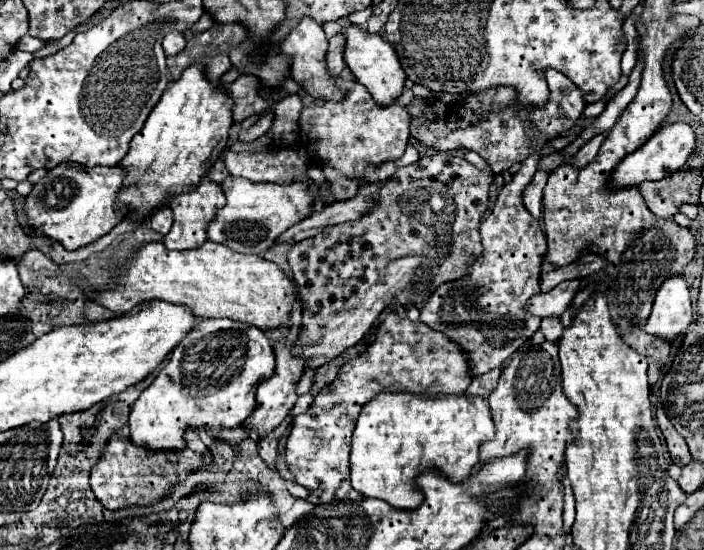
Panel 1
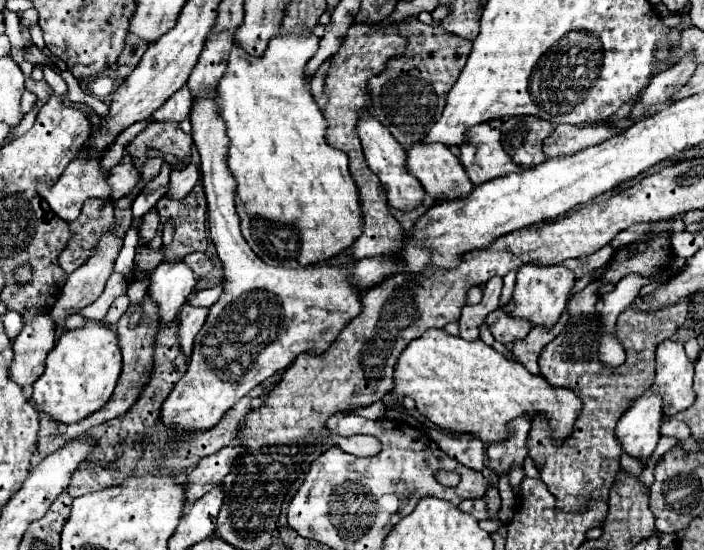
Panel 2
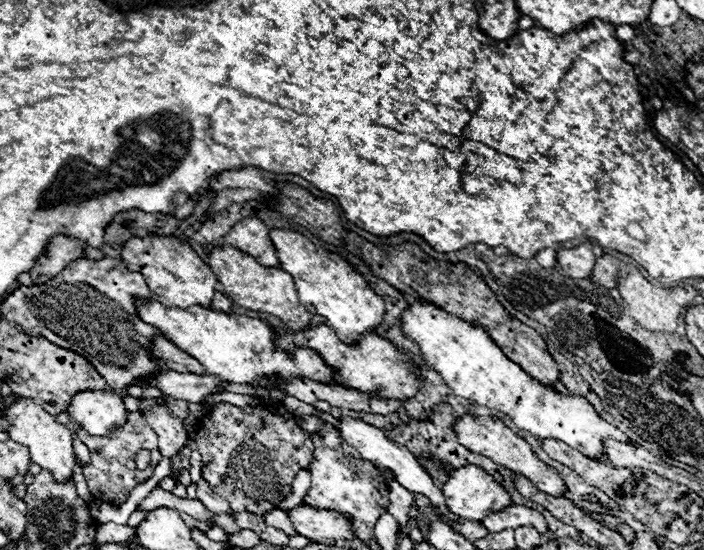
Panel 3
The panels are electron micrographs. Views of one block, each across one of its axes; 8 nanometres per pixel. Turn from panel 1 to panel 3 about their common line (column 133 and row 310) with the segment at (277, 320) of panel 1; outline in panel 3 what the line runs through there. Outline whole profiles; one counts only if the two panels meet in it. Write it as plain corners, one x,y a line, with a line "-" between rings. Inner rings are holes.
226,244
210,250
206,264
212,268
218,282
222,284
224,296
230,298
232,302
236,302
238,306
250,308
256,312
274,314
274,316
282,318
282,322
288,328
292,328
294,332
304,330
308,326
308,322
312,320
312,314
298,302
294,280
282,268
266,268
266,266
258,264
252,256
244,254
242,250
238,250
234,246
226,246

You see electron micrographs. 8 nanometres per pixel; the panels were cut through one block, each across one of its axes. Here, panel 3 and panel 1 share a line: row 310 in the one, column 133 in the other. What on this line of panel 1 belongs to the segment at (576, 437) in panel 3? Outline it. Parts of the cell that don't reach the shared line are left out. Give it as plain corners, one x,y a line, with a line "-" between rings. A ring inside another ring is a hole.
228,318
216,320
200,320
194,328
184,336
182,344
178,344
166,366
154,378
154,382
140,394
140,398
132,404
130,412
130,442
136,446
144,446
148,450
184,450
184,430
188,428
236,428
240,426
256,408
256,388
262,380
268,380
274,374
276,356
270,348
266,334
258,328
250,328
242,322
234,322

